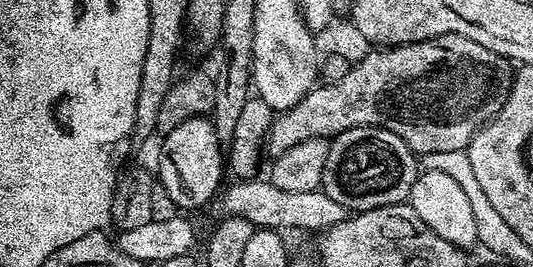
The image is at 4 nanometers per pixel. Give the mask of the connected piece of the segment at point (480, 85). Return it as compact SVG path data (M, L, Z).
M444 34L415 44L370 51L374 52L368 53L359 64L358 61L351 63L348 74L344 74L340 82L319 83L296 106L275 115L265 146L271 157L292 150L292 146L300 142L308 142L308 138L330 140L350 128L392 130L392 134L396 134L396 138L404 138L407 146L419 157L433 152L465 150L470 139L504 106L510 93L510 83L514 81L515 69L511 61L492 54L492 50L460 34Z

